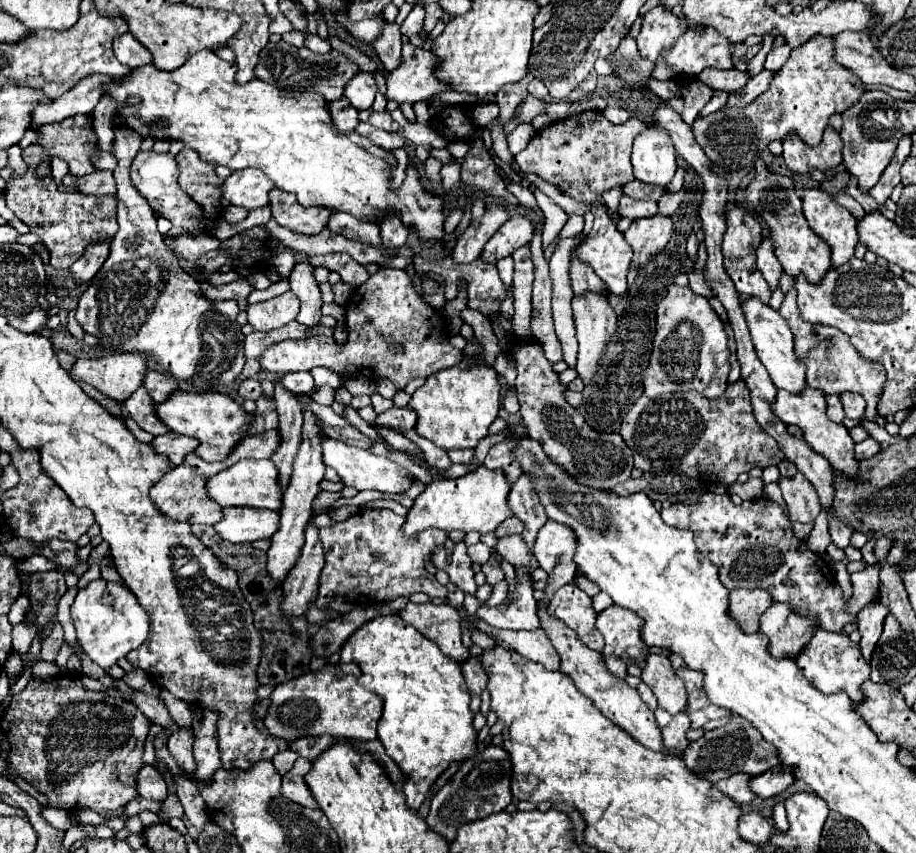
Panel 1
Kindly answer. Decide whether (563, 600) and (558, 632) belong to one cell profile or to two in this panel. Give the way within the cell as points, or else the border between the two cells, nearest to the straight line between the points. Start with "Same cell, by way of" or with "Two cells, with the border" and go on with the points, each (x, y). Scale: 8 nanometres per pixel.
Two cells, with the border (549, 602), (547, 612), (553, 618), (558, 618), (571, 630), (574, 630), (575, 634), (578, 634), (578, 637), (584, 643)

